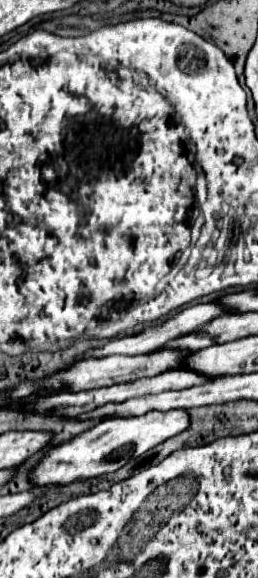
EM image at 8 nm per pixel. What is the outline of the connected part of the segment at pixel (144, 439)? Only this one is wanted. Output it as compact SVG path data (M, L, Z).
M170 409L170 411L148 411L138 417L108 417L102 419L90 431L74 437L68 443L52 447L44 459L36 465L30 479L32 485L68 485L78 479L100 477L112 473L128 463L128 459L136 459L154 445L182 433L190 425L190 415L186 409Z

